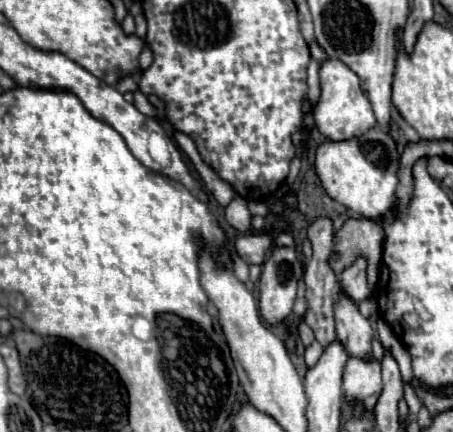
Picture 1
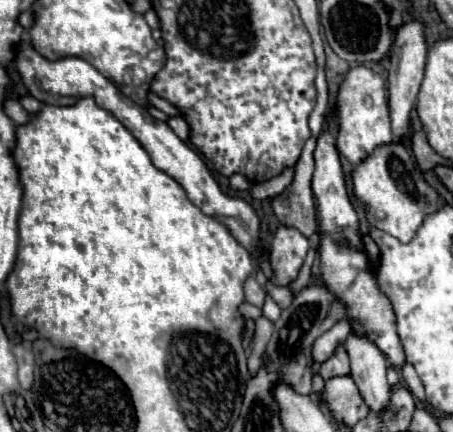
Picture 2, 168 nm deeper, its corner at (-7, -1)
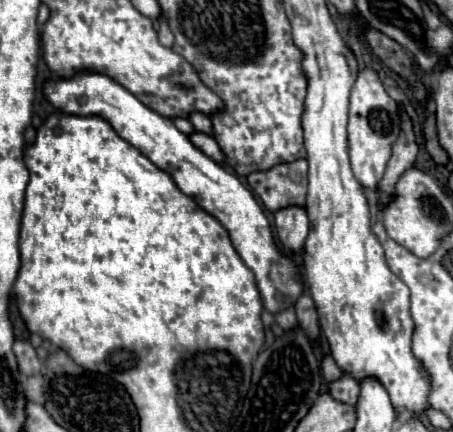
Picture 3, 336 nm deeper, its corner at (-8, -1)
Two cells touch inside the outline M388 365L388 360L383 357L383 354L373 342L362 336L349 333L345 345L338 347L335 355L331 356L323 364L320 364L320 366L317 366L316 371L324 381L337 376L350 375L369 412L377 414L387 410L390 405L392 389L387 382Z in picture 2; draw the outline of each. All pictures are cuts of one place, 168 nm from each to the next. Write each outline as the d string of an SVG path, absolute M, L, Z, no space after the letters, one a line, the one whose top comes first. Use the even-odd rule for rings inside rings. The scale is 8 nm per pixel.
M349 333L345 350L350 360L350 376L370 413L381 413L390 405L392 389L387 382L388 360L373 342Z
M338 347L335 355L320 364L320 366L317 366L316 371L324 381L337 376L349 376L350 360L345 347Z

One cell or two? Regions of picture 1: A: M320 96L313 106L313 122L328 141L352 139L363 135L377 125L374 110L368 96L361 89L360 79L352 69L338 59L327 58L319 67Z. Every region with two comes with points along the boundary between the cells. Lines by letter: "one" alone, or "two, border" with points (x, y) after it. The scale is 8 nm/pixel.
A: one

